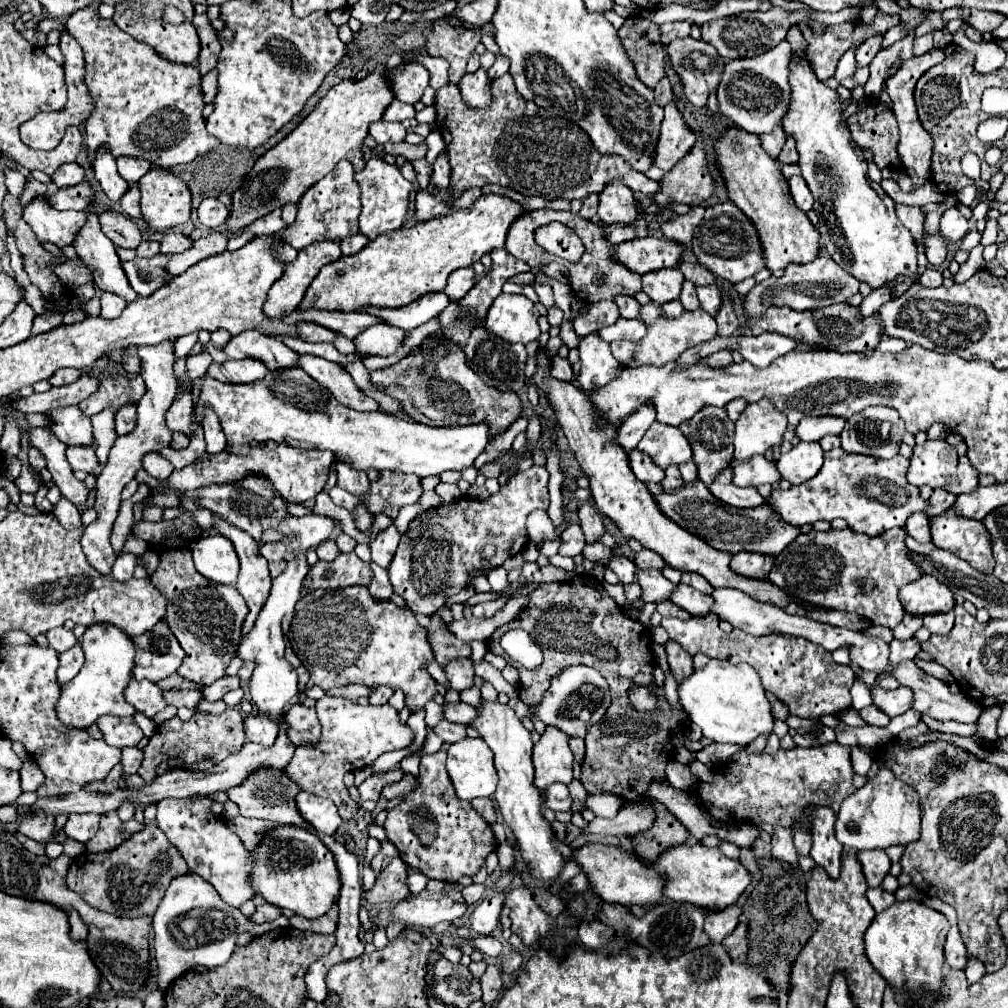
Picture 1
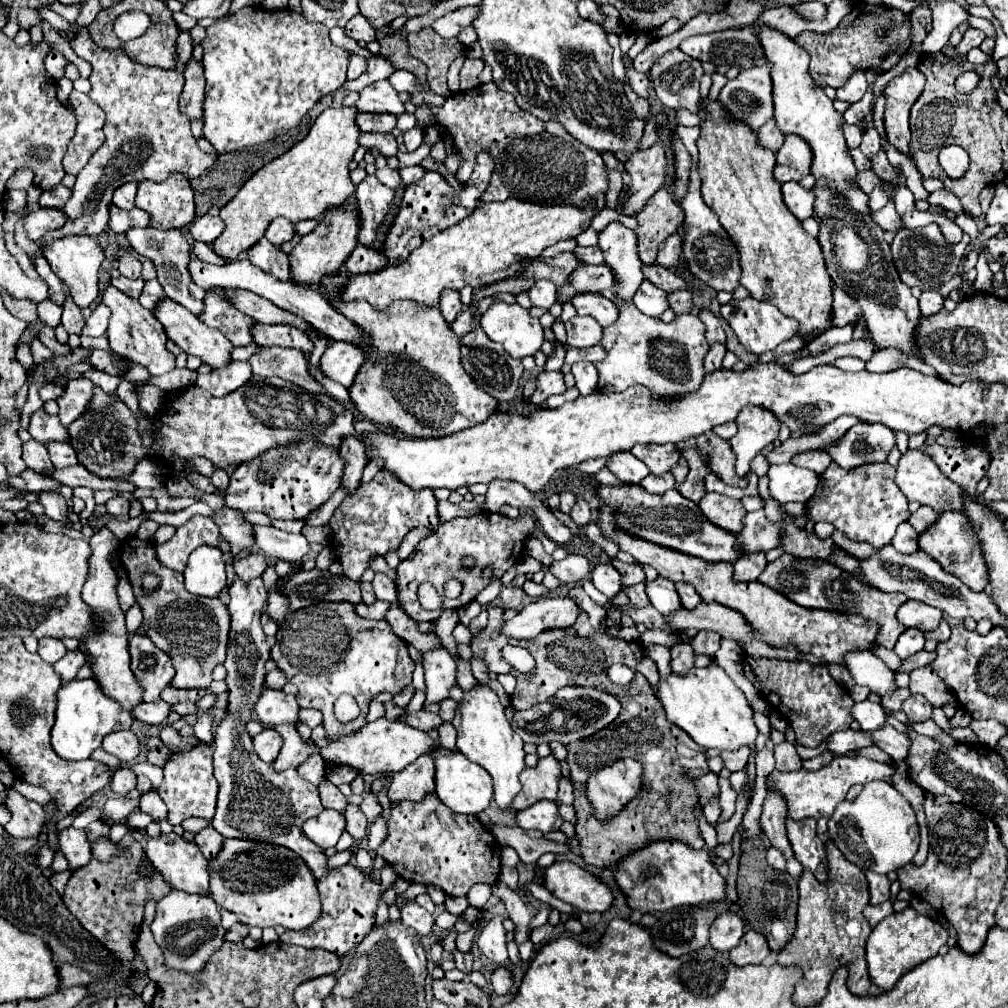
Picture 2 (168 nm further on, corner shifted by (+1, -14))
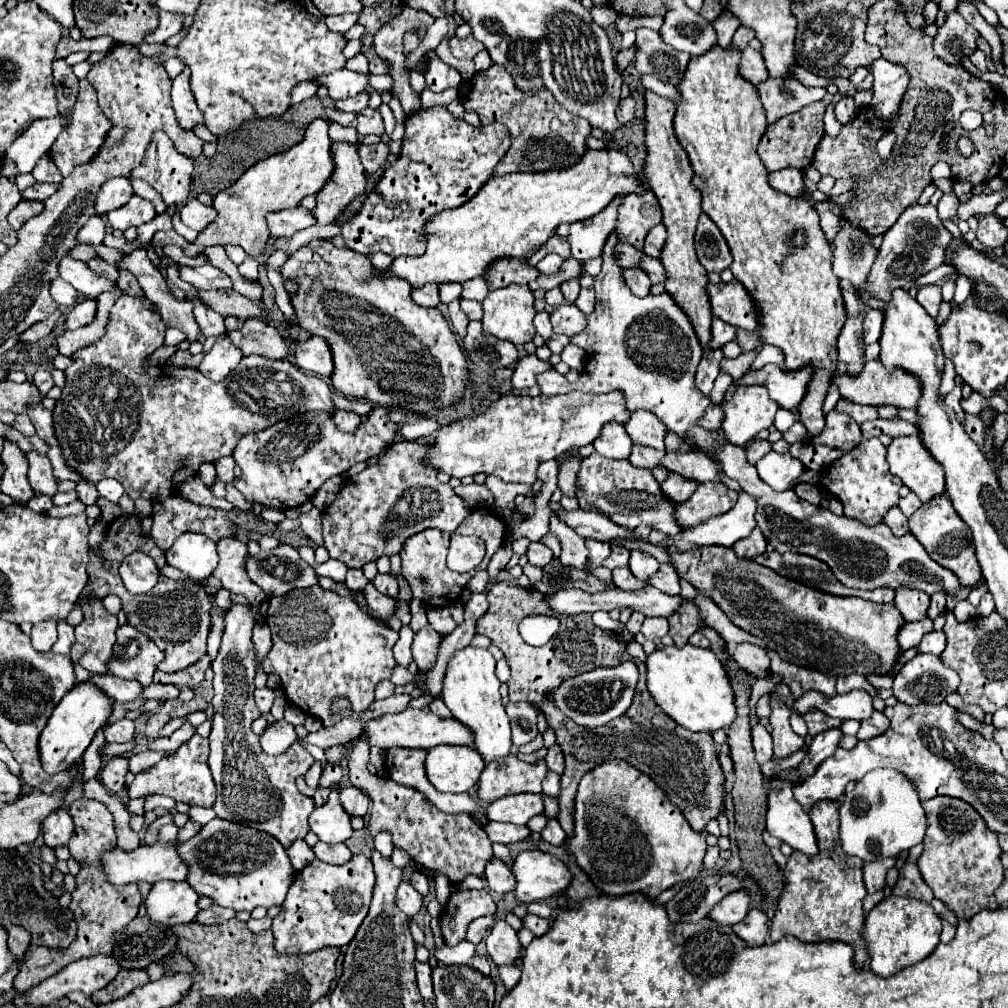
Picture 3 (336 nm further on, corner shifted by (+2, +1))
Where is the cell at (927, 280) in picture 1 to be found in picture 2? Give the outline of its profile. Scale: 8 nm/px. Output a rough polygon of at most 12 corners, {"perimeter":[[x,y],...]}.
{"perimeter":[[927,290],[919,298],[923,316],[943,308],[943,296]]}

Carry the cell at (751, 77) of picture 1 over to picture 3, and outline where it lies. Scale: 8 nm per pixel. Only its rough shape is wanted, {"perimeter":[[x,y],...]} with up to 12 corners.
{"perimeter":[[742,51],[738,73],[758,87],[768,79],[760,51]]}

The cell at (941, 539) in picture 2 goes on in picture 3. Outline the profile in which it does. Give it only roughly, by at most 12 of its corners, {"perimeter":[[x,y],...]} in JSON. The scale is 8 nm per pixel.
{"perimeter":[[948,495],[922,505],[910,533],[962,585],[982,581],[970,529]]}

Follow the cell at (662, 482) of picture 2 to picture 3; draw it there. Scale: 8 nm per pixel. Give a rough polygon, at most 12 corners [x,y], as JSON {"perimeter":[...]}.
{"perimeter":[[634,445],[630,463],[658,469],[664,451]]}

